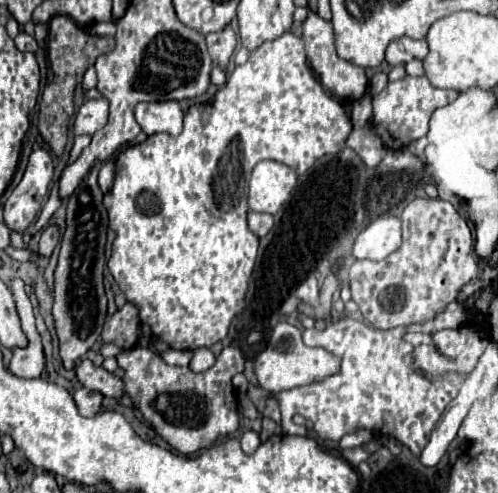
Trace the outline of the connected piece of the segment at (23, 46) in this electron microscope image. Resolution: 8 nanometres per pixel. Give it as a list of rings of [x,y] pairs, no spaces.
[[[24,31],[14,39],[16,41],[16,47],[20,49],[20,51],[38,51],[38,43],[36,43],[36,39],[34,37],[30,37],[30,35],[26,35]]]

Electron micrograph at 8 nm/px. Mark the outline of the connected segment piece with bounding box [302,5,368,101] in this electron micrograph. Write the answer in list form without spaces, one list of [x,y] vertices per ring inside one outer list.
[[[308,5],[308,17],[306,21],[302,23],[302,29],[304,29],[304,41],[306,41],[306,57],[310,61],[310,67],[312,71],[318,75],[320,83],[330,89],[336,97],[340,99],[360,99],[364,93],[366,93],[366,87],[368,87],[368,77],[366,77],[366,69],[364,67],[358,67],[358,65],[352,65],[344,59],[340,59],[336,55],[336,49],[334,49],[334,29],[332,29],[332,23],[322,19],[310,5]]]

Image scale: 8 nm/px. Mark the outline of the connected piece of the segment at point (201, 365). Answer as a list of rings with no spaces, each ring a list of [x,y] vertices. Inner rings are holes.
[[[196,349],[194,351],[194,357],[192,357],[192,361],[190,361],[190,369],[194,371],[194,373],[202,373],[202,371],[206,371],[206,369],[210,369],[212,365],[214,365],[214,361],[216,361],[216,357],[212,355],[212,351],[210,349]]]

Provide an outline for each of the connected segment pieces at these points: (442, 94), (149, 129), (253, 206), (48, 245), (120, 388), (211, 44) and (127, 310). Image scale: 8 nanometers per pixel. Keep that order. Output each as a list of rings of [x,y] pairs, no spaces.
[[[426,75],[422,77],[404,77],[400,81],[388,83],[384,91],[380,91],[378,95],[372,97],[372,105],[374,105],[374,129],[380,135],[380,139],[384,141],[386,147],[390,149],[400,149],[406,147],[410,141],[416,141],[420,137],[426,135],[428,131],[428,119],[432,115],[432,111],[436,107],[448,105],[450,101],[454,101],[458,97],[456,91],[448,91],[448,89],[436,89]]]
[[[156,101],[156,103],[138,103],[134,109],[136,121],[146,135],[170,133],[180,135],[184,111],[178,101]]]
[[[260,161],[248,183],[250,211],[274,215],[290,197],[296,185],[296,171],[278,161]]]
[[[46,225],[42,229],[42,237],[40,237],[40,249],[38,249],[40,255],[50,257],[52,251],[54,251],[54,247],[58,245],[58,241],[60,241],[60,229],[58,229],[58,225]]]
[[[82,359],[80,361],[80,365],[76,367],[76,373],[78,373],[78,379],[82,381],[82,385],[86,389],[98,391],[104,397],[120,399],[126,393],[124,391],[124,381],[120,377],[112,375],[104,367],[94,367],[92,361],[88,361],[88,359]]]
[[[228,25],[222,31],[208,33],[206,35],[206,43],[208,43],[208,51],[210,51],[212,61],[216,65],[220,65],[222,69],[226,69],[228,59],[230,59],[230,55],[236,49],[236,33],[234,33],[234,29]]]
[[[126,301],[114,315],[110,315],[102,329],[102,341],[114,343],[120,349],[132,349],[138,345],[138,307],[132,301]]]

